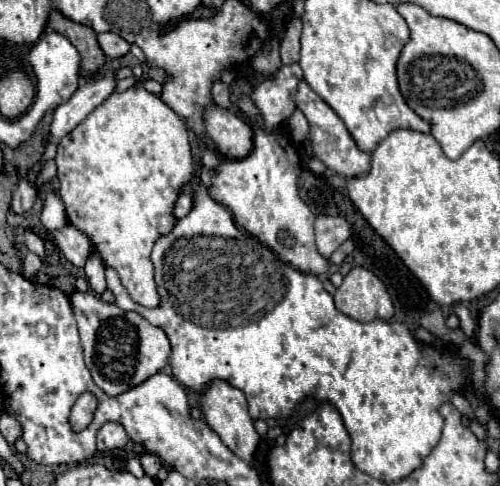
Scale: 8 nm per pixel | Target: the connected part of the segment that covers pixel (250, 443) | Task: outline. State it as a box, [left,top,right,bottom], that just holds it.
[200,380,260,462]

